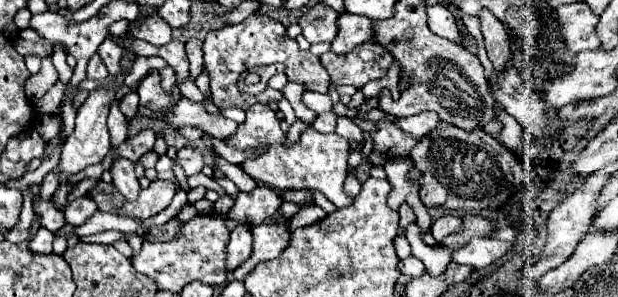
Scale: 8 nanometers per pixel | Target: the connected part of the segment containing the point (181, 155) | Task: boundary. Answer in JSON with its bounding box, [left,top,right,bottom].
[177,146,203,176]

